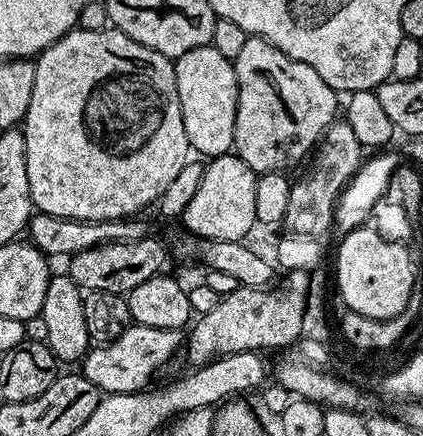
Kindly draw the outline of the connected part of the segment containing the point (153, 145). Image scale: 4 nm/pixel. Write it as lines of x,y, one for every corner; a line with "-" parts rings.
77,26
58,42
48,45
45,52
35,57
34,94
30,94
30,110
26,110
22,131
26,138
26,178
30,181
30,198
40,212
67,220
126,220
135,217
143,208
157,203
161,194
174,182
182,166
190,163
190,149
186,138
186,126
182,122
182,106
178,102
176,66
169,57
134,42
117,28
84,28

